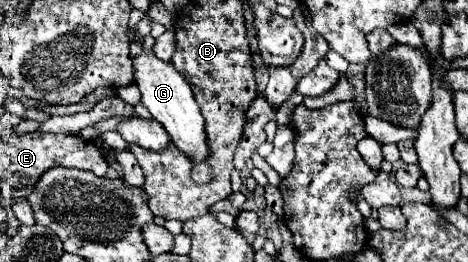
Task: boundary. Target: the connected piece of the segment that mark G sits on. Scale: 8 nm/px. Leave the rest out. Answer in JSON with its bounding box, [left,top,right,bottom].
[132,51,212,185]

